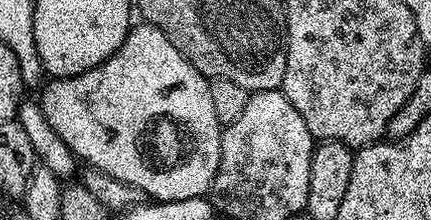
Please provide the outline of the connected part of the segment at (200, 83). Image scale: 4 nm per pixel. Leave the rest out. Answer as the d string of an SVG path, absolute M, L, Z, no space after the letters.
M145 21L135 22L131 26L130 32L124 37L124 45L120 45L120 49L116 49L116 53L112 53L112 57L108 57L108 61L104 61L100 66L88 69L79 75L47 82L42 93L40 102L48 125L52 125L52 129L56 129L56 137L60 137L60 141L64 141L64 145L68 145L74 158L85 164L87 168L108 173L108 177L116 177L116 181L124 181L128 185L140 189L151 200L159 203L200 199L213 188L216 169L220 165L220 153L222 152L220 141L222 140L223 124L219 123L216 109L212 106L210 84L206 76L201 75L182 56L180 49L176 49L176 45L172 45L172 41L168 41L168 37L164 37L164 33L159 27L153 27L151 23Z

